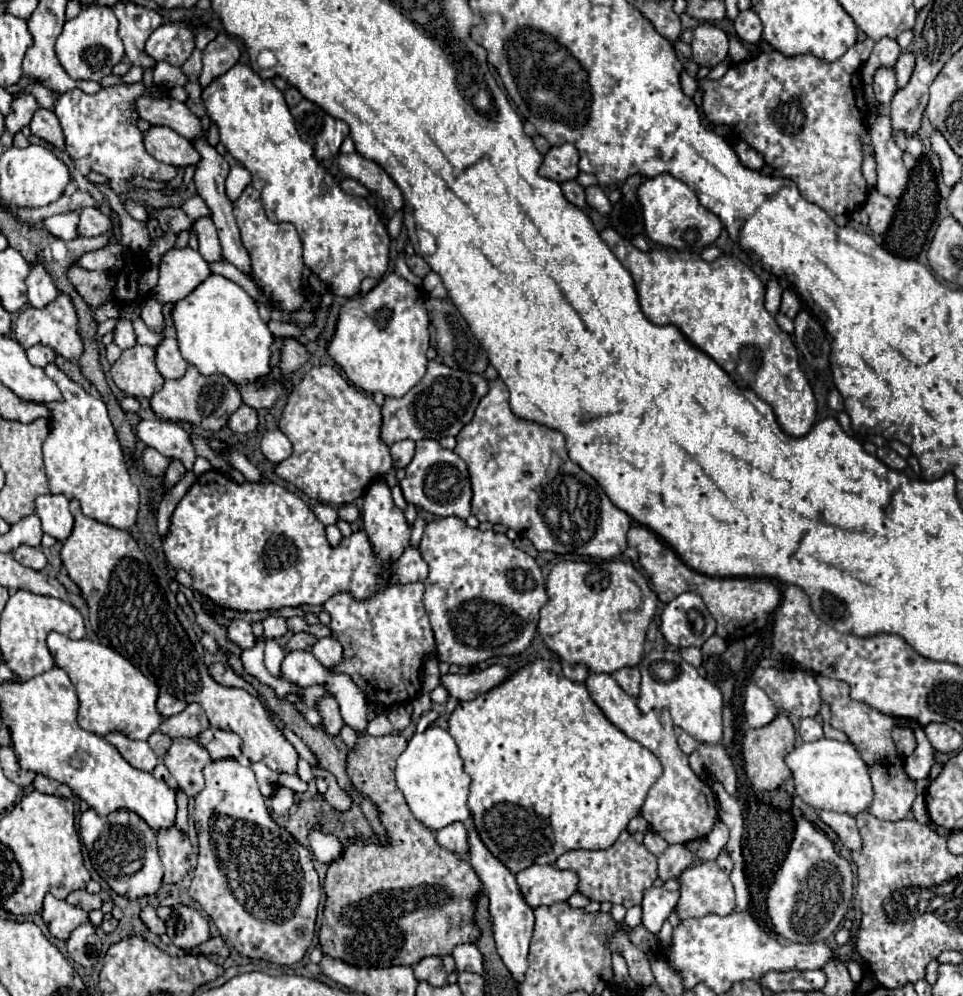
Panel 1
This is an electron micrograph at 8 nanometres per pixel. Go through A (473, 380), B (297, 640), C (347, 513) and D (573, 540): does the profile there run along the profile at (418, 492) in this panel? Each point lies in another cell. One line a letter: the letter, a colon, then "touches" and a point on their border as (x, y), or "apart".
A: touches (428, 438)
B: apart
C: apart
D: touches (468, 477)

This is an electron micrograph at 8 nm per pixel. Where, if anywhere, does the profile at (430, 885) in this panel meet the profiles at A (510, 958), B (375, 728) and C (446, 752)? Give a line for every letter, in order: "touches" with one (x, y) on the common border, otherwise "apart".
A: touches (476, 874)
B: touches (379, 736)
C: touches (404, 796)

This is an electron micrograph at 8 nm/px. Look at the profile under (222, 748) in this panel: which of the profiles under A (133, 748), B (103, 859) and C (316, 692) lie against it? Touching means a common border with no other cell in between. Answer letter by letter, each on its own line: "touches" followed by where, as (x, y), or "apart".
A: apart
B: apart
C: apart

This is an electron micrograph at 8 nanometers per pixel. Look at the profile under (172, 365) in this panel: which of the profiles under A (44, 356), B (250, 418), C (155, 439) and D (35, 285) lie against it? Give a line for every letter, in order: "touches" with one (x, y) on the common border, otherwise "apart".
A: apart
B: apart
C: apart
D: apart

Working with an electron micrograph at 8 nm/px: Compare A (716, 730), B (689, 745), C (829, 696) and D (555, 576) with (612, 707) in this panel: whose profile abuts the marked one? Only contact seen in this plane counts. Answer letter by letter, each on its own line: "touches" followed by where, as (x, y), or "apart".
A: touches (655, 710)
B: touches (677, 743)
C: apart
D: touches (600, 673)

